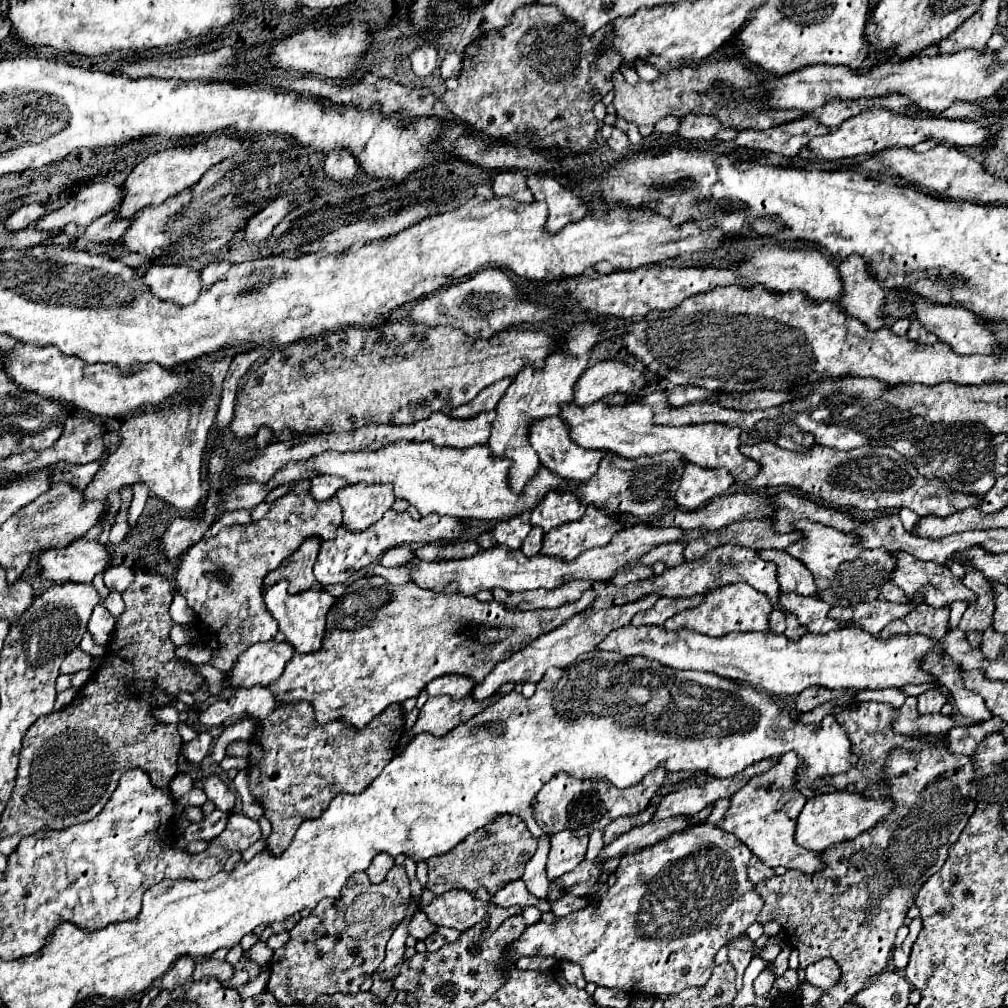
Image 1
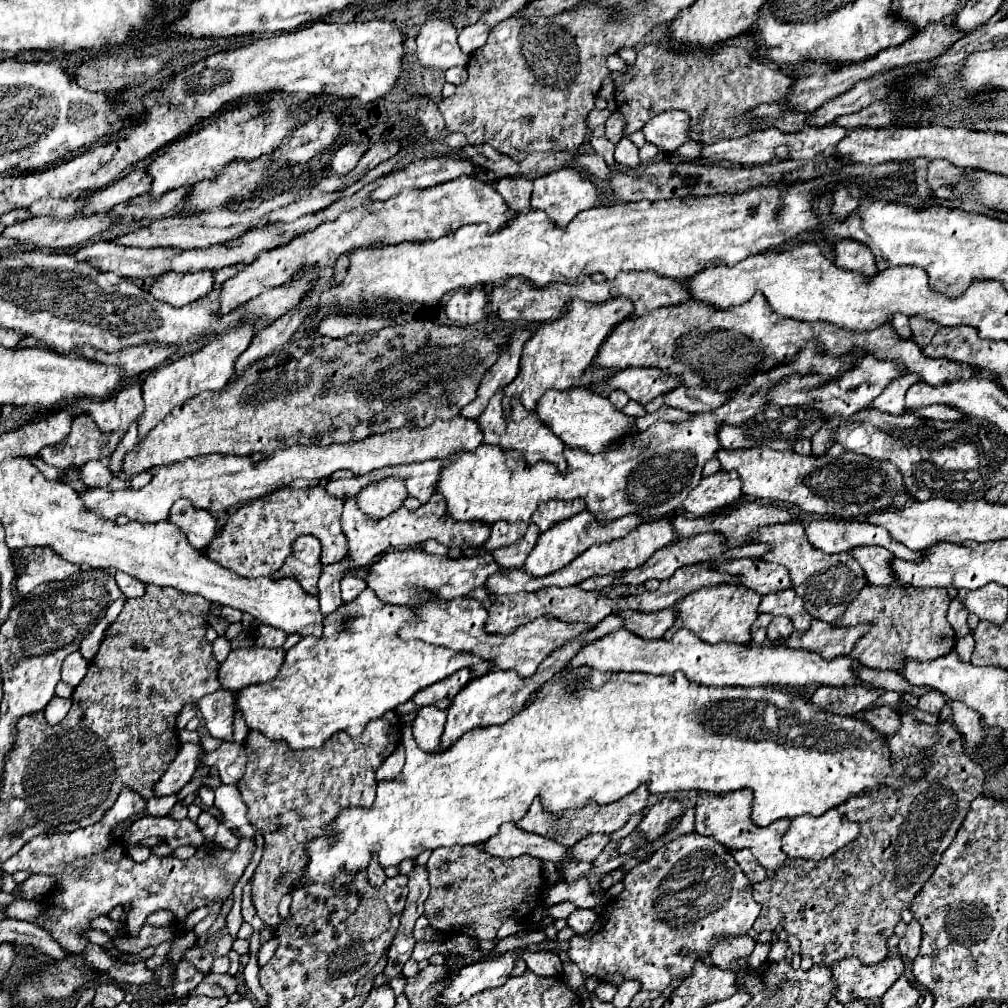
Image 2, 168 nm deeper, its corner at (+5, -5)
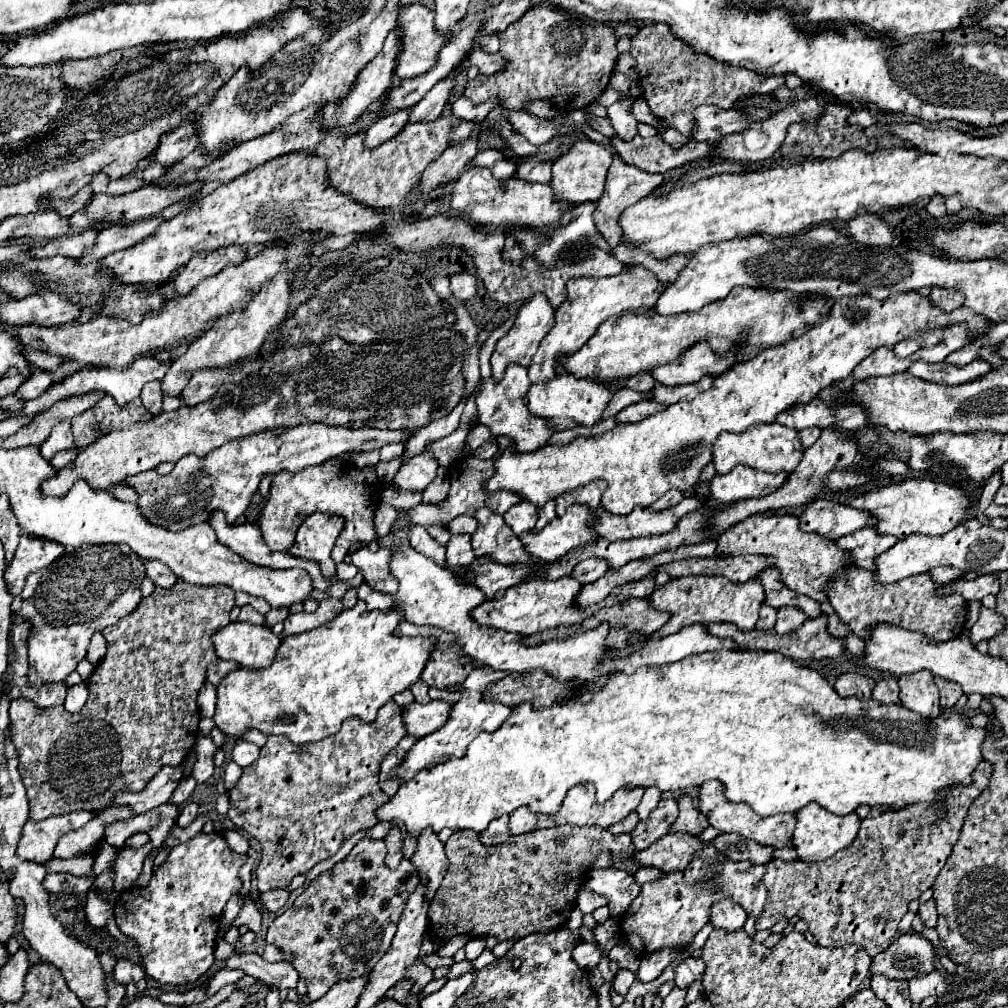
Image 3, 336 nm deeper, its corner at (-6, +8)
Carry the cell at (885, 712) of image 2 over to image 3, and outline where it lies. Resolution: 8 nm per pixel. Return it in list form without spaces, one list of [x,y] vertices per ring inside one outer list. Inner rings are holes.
[[[890,677],[890,679],[884,679],[884,681],[876,683],[872,699],[876,699],[878,703],[884,703],[884,705],[888,705],[888,703],[900,703],[899,693],[898,680]]]

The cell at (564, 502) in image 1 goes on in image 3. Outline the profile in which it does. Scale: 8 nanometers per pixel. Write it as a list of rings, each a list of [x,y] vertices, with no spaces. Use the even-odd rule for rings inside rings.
[[[600,479],[600,481],[588,483],[582,489],[576,489],[572,493],[566,493],[566,495],[558,497],[556,499],[556,513],[558,515],[564,515],[566,507],[572,505],[572,503],[582,503],[582,505],[588,505],[588,507],[596,509],[600,505],[600,497],[604,493],[604,487],[606,487],[606,483],[604,483],[604,479]]]

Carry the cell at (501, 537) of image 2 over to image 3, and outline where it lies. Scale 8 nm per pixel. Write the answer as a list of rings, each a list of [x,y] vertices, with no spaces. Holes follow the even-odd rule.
[[[522,501],[522,503],[510,507],[504,513],[504,521],[512,527],[512,531],[516,535],[520,535],[522,531],[532,529],[536,525],[536,519],[538,519],[536,507],[532,507],[532,503],[528,503],[528,501]]]

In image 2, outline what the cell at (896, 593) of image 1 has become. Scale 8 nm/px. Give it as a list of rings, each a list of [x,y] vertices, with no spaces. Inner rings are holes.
[[[867,586],[853,600],[841,620],[835,626],[853,626],[861,622],[871,622],[873,628],[865,634],[851,656],[861,664],[875,670],[895,670],[903,672],[909,660],[925,662],[949,654],[955,646],[955,632],[947,622],[949,596],[945,588],[909,588],[901,590],[895,586]]]

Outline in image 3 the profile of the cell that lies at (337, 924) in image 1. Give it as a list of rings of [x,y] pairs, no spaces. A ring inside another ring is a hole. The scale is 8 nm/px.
[[[362,839],[344,861],[336,863],[330,871],[318,875],[310,883],[310,887],[300,897],[296,897],[294,905],[282,915],[278,915],[274,923],[268,927],[266,941],[278,945],[284,953],[294,955],[292,965],[298,971],[298,975],[308,981],[308,997],[312,1001],[320,999],[320,995],[326,995],[328,987],[340,981],[366,975],[380,961],[384,951],[388,951],[390,941],[396,933],[400,913],[408,897],[416,891],[420,879],[410,859],[402,859],[396,869],[388,869],[384,857],[386,843],[382,839]]]

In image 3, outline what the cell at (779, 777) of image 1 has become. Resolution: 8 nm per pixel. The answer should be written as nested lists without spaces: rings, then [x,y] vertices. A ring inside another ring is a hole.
[[[706,781],[700,785],[698,789],[698,811],[706,815],[708,823],[716,829],[720,829],[722,833],[738,833],[742,837],[748,837],[760,845],[772,845],[772,847],[782,847],[786,843],[790,843],[792,833],[794,833],[794,825],[796,825],[796,817],[792,813],[784,813],[784,815],[774,815],[774,817],[760,817],[752,811],[752,807],[748,803],[732,803],[724,797],[724,787],[718,781]]]

